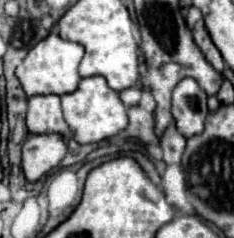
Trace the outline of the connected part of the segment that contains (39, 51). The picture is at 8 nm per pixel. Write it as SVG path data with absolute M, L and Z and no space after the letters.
M50 32L42 42L38 42L28 52L28 56L16 68L16 76L18 76L22 88L28 96L36 96L36 94L58 94L58 96L62 96L62 94L74 92L78 82L80 82L78 64L82 60L82 56L84 56L82 44L62 40L58 36L58 32Z

